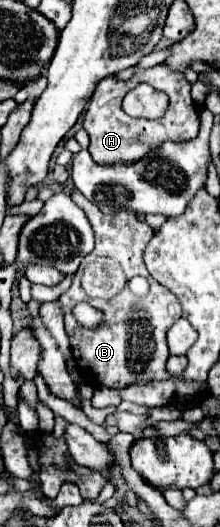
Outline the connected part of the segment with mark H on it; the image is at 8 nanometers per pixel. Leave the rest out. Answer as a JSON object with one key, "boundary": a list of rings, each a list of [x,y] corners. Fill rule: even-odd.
{"boundary":[[[155,65],[147,71],[135,73],[129,81],[105,77],[97,85],[97,89],[89,101],[89,107],[87,107],[85,119],[83,119],[83,129],[91,137],[89,153],[95,163],[99,163],[99,165],[133,165],[165,141],[183,143],[183,141],[195,139],[195,135],[199,133],[199,107],[191,99],[191,83],[187,83],[183,73],[165,71],[165,67]],[[139,81],[145,81],[169,95],[169,109],[161,119],[155,119],[155,121],[133,119],[133,117],[125,115],[125,111],[121,109],[121,99]]]}

